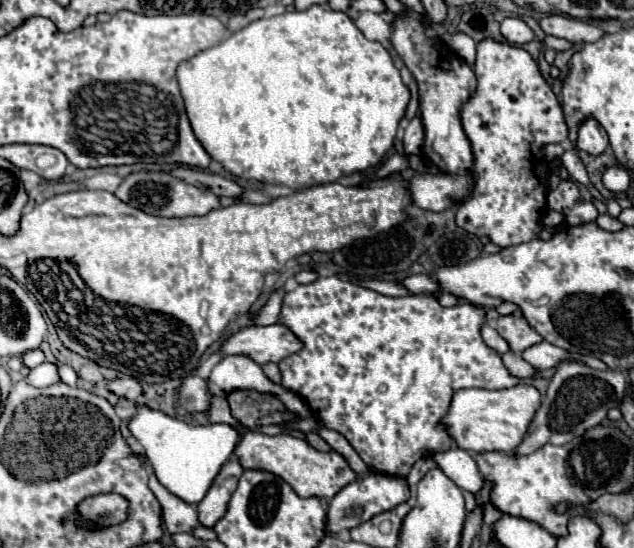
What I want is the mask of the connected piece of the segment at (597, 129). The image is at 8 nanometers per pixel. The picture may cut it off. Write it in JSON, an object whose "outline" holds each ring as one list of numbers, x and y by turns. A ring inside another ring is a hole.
{"outline":[[592,117,584,119,578,125,576,147,590,153,590,155,600,155,608,147,608,135,596,119,592,119]]}

